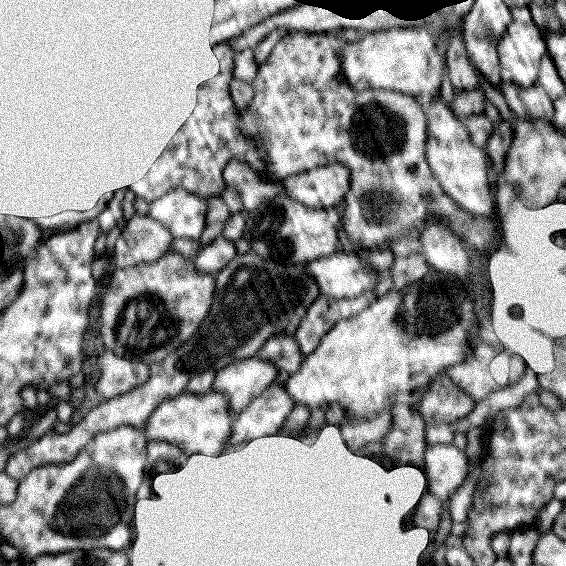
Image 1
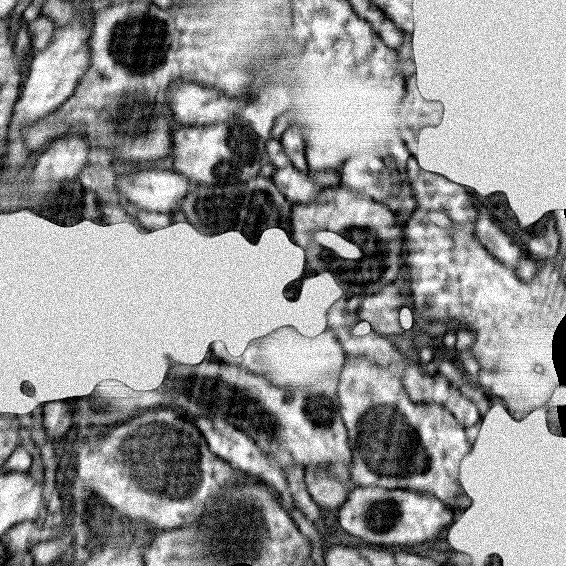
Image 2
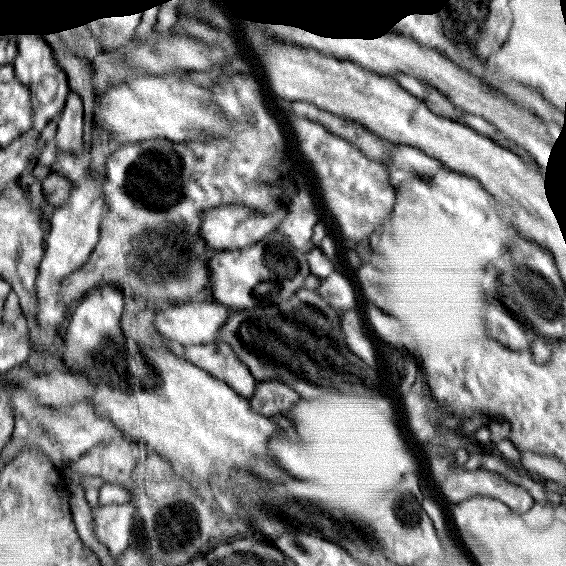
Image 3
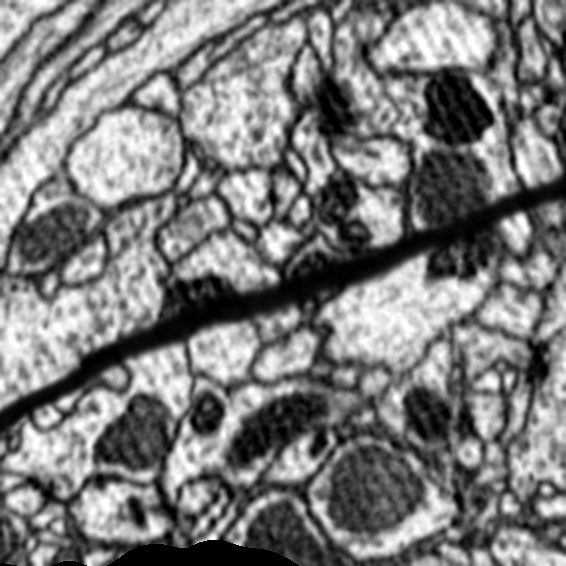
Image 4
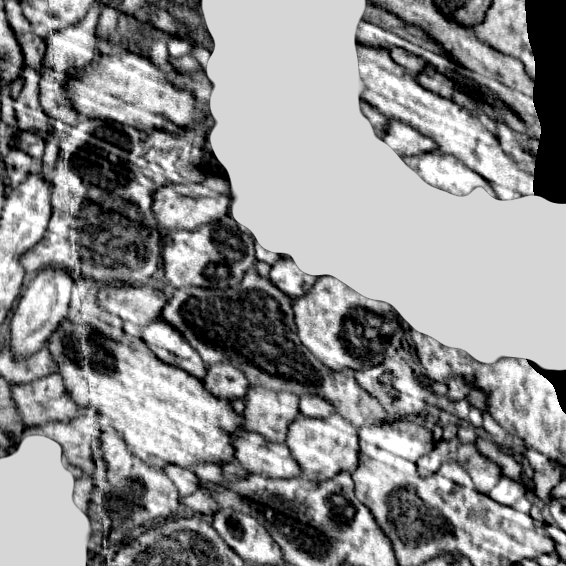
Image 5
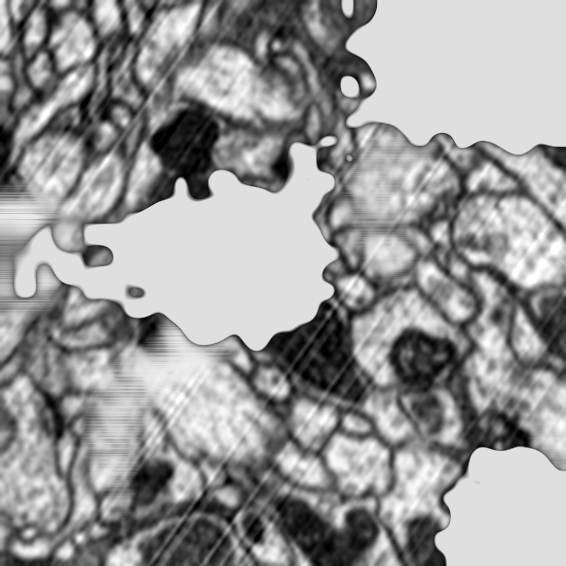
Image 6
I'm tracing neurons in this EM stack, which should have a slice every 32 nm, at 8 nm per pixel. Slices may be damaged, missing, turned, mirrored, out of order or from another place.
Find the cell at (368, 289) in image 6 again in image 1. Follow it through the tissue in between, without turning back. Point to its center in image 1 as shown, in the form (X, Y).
(213, 258)

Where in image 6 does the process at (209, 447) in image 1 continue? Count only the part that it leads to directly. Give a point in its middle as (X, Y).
(361, 467)

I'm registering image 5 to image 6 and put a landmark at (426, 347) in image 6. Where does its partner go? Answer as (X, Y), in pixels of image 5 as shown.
(374, 321)

